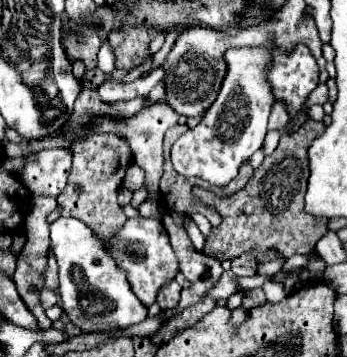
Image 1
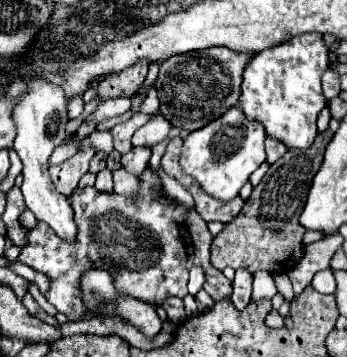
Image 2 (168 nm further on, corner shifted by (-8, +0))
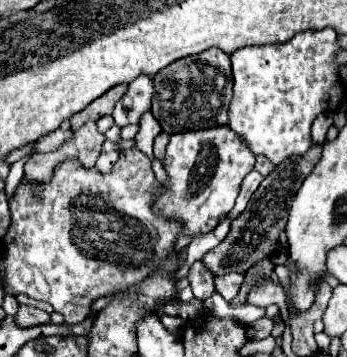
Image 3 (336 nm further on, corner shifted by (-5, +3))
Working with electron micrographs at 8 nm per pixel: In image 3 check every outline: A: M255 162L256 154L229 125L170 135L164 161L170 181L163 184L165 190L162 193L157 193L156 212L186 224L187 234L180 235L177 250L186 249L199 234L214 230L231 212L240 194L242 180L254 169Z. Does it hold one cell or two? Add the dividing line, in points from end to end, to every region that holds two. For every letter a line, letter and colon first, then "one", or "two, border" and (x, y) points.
A: one

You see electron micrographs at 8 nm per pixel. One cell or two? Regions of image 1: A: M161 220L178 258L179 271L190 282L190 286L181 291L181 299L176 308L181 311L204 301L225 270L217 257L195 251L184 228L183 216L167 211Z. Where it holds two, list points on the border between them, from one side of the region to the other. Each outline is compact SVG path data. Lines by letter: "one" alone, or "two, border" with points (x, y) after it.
A: one

